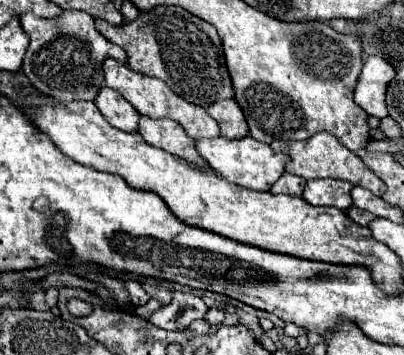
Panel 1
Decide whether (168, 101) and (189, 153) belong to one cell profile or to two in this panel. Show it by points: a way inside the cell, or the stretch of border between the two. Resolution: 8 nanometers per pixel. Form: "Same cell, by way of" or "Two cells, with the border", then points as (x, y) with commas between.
Two cells, with the border (141, 116), (147, 115), (154, 119), (164, 117), (173, 119), (173, 122), (178, 122), (184, 128), (184, 131), (195, 140)

